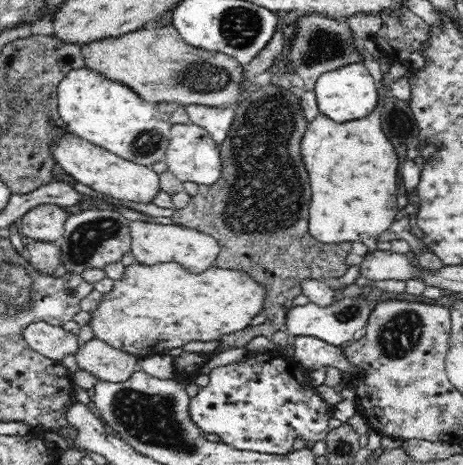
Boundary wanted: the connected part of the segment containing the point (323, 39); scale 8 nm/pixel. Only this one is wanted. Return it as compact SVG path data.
M315 16L303 18L299 38L293 44L291 58L288 58L293 63L295 73L303 80L302 90L312 91L315 82L327 72L343 68L347 64L361 63L364 53L362 42L351 32L345 19L315 18Z

